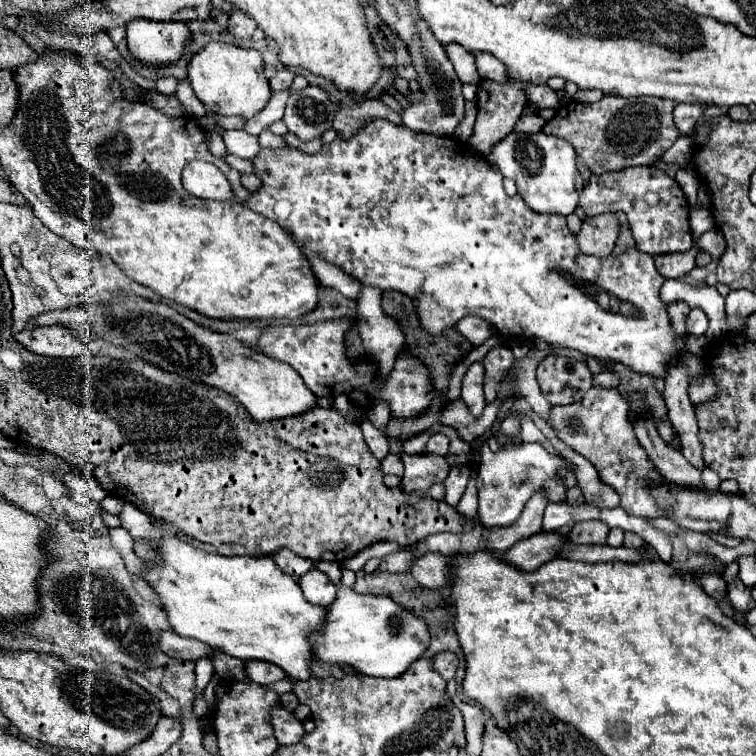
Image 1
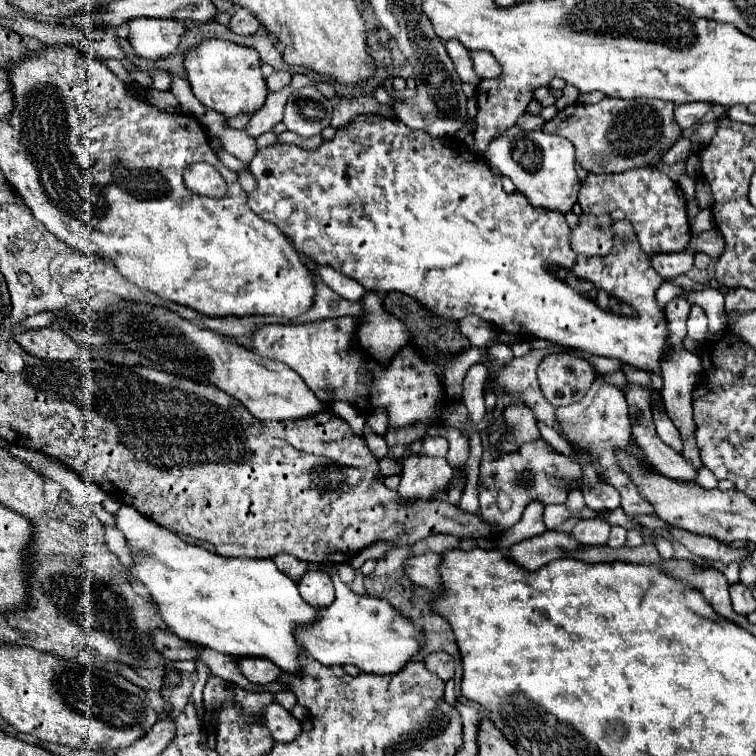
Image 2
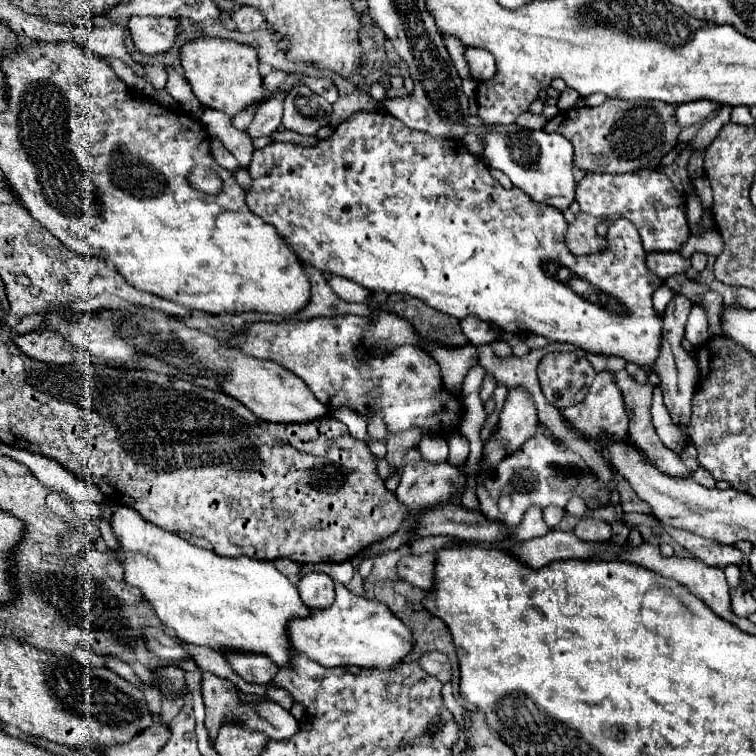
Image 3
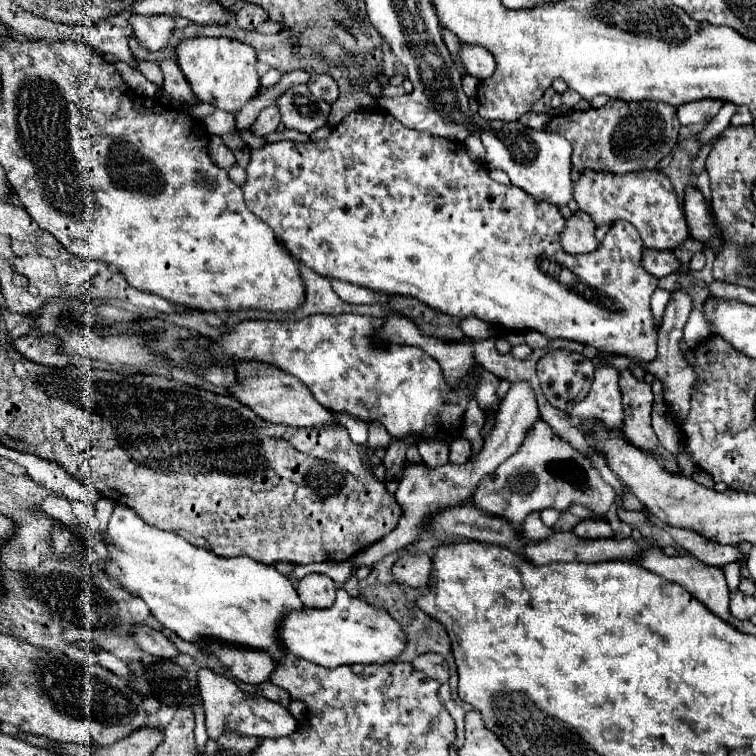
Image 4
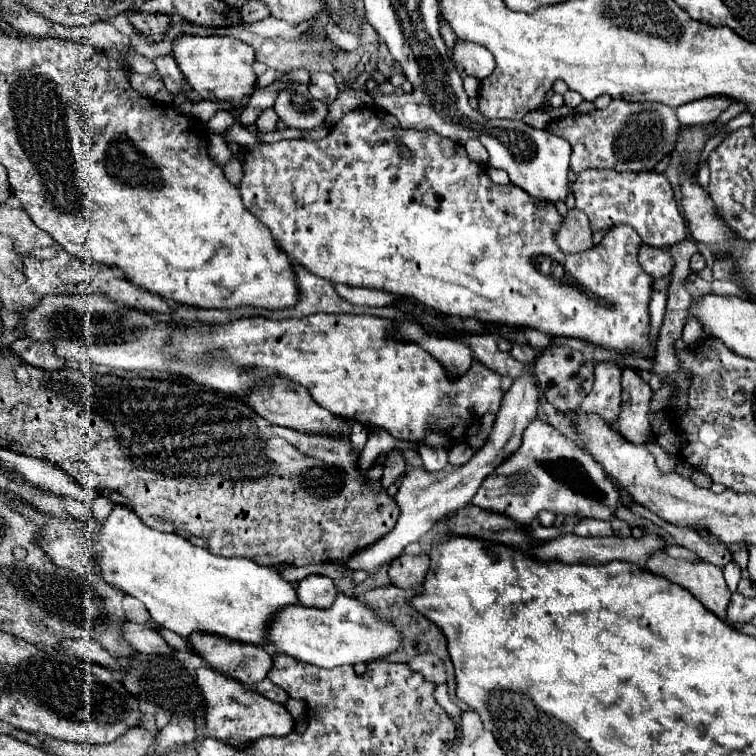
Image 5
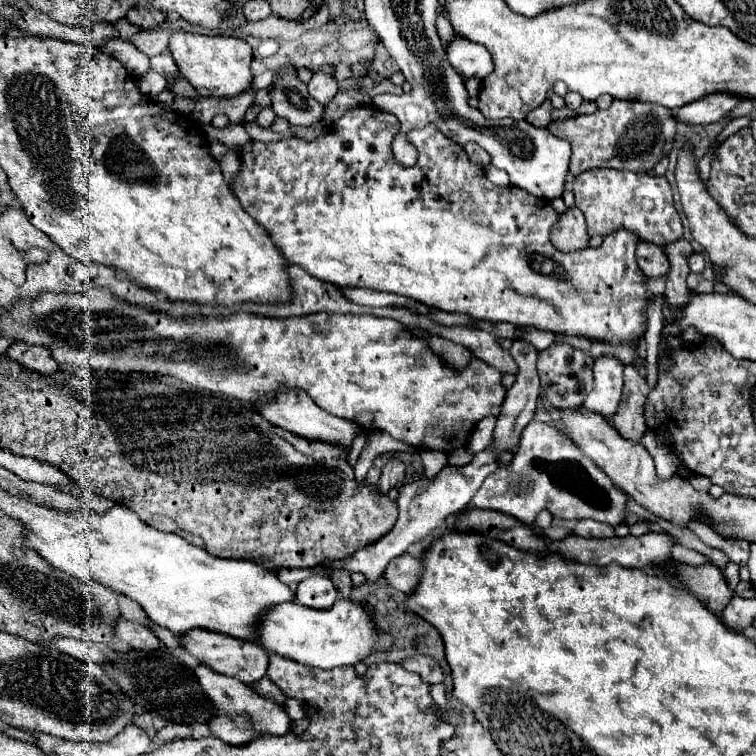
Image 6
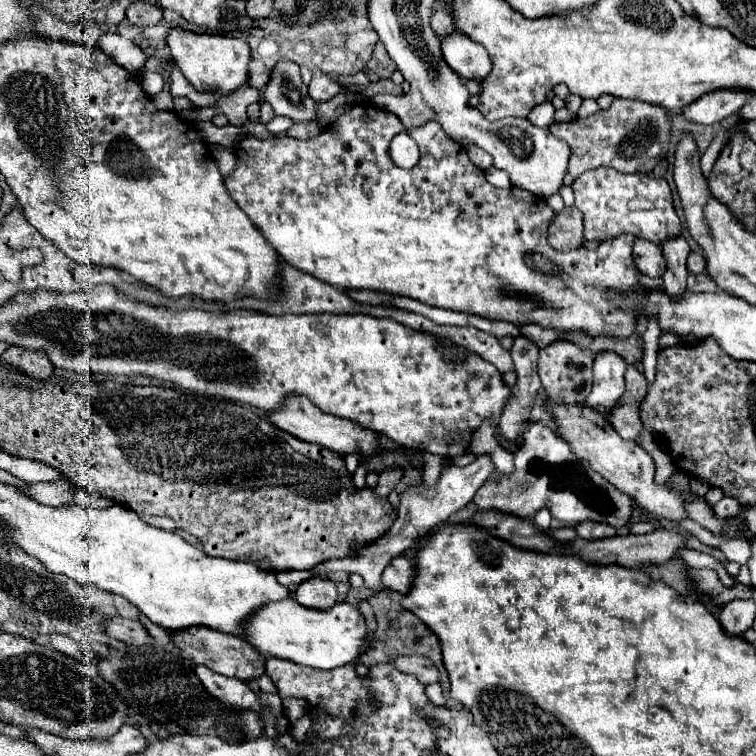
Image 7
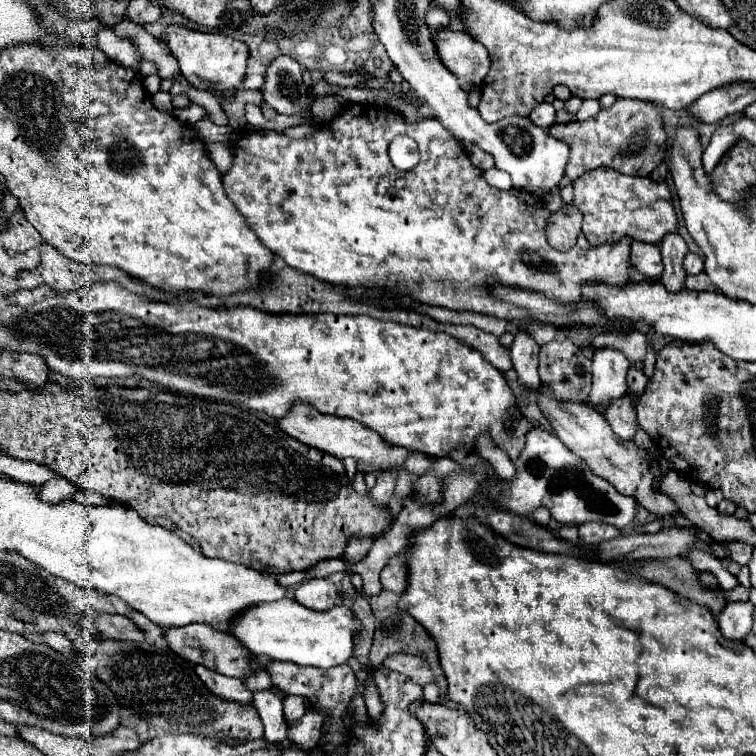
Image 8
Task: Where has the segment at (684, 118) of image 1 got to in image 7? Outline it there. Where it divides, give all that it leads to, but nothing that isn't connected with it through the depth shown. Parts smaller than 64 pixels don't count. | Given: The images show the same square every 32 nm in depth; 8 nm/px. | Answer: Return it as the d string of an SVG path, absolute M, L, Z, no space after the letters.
M720 90L708 92L700 100L692 102L688 108L682 108L682 116L696 124L716 124L728 116L732 116L744 102L748 102L754 94L752 92L738 92L738 90Z

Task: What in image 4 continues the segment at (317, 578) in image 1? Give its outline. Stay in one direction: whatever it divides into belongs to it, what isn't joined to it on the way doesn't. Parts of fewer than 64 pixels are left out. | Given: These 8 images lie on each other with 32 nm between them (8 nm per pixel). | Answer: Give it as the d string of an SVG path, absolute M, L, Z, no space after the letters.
M308 574L298 582L298 596L306 608L330 608L336 584L326 574Z

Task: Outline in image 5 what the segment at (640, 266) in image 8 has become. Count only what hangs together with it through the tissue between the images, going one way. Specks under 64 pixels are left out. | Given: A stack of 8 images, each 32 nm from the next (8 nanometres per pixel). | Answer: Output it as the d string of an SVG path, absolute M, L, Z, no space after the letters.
M642 246L640 248L640 266L644 268L644 272L648 272L650 276L656 278L664 278L672 272L674 268L674 260L672 256L666 252L666 248L650 248L650 246Z

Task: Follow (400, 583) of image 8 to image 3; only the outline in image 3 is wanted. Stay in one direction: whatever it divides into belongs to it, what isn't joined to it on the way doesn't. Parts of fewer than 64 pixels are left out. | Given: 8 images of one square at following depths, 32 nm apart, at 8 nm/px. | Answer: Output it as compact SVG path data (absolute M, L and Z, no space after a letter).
M426 552L426 554L420 554L420 556L406 556L400 560L398 564L398 572L400 572L400 578L408 580L412 586L418 586L418 588L424 588L424 590L432 590L434 588L434 566L436 566L436 554L432 552Z

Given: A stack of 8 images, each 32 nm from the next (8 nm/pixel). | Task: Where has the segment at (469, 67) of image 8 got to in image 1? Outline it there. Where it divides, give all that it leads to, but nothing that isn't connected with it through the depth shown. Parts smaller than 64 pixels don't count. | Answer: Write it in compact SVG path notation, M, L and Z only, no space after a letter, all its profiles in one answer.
M480 52L480 54L474 54L476 56L476 66L478 66L478 72L484 80L492 80L492 82L504 82L508 80L508 74L504 72L504 64L500 64L500 60L496 60L492 54L486 54L486 52Z

